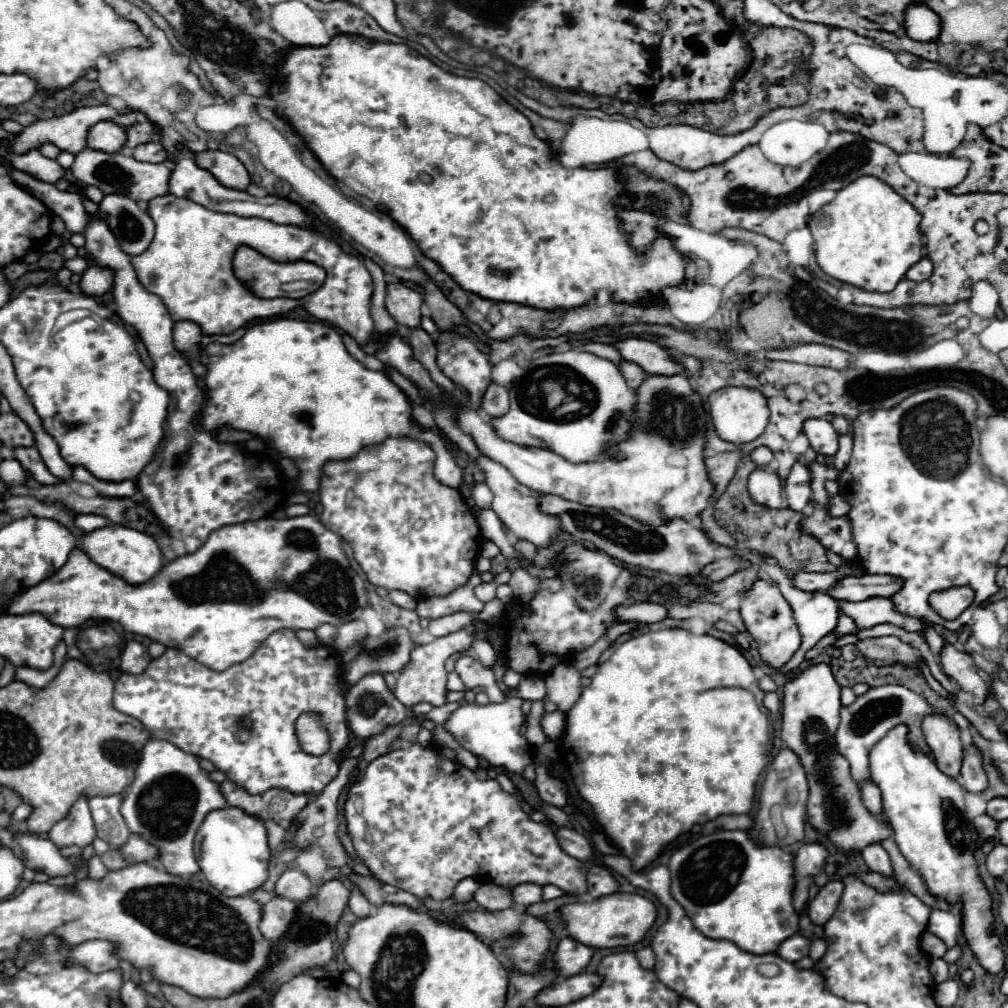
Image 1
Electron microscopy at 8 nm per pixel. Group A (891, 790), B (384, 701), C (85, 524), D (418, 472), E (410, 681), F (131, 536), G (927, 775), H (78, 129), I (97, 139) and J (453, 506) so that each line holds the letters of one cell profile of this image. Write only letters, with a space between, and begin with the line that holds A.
A G
B
C
D J
E
F
H
I

